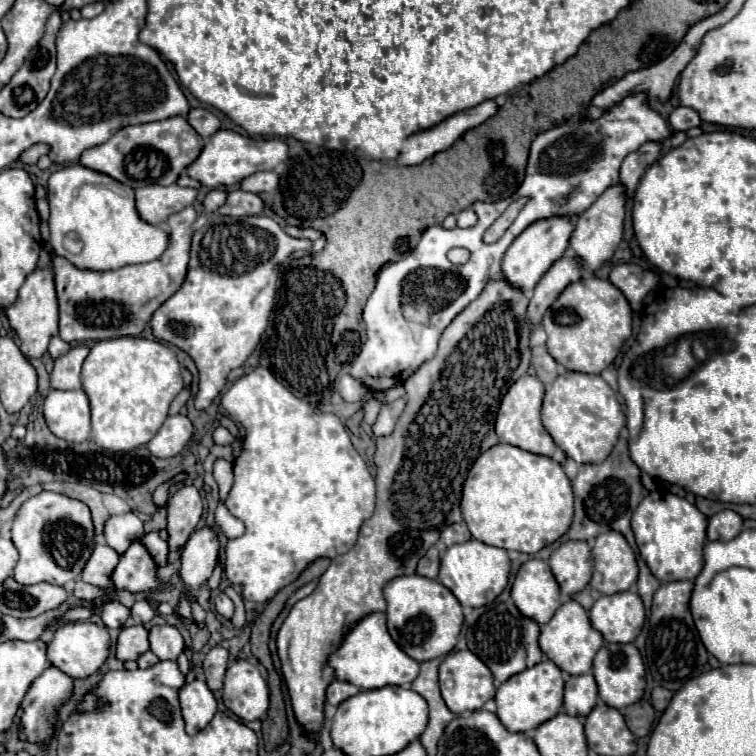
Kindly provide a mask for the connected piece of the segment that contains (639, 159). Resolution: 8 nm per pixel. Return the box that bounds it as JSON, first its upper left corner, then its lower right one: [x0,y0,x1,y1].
[620,142,660,196]

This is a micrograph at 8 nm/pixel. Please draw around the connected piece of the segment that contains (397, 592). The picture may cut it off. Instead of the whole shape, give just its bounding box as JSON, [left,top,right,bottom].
[384,574,464,662]

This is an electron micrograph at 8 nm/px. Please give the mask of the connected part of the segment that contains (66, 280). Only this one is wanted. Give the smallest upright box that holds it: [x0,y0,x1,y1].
[52,206,198,342]

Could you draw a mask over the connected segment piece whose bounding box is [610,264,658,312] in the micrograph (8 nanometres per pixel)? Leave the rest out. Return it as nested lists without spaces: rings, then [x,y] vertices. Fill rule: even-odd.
[[[618,264],[610,272],[610,282],[624,292],[632,310],[638,312],[642,308],[644,296],[658,286],[658,274],[636,264]]]

